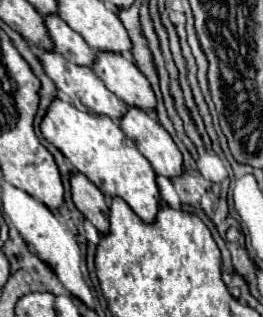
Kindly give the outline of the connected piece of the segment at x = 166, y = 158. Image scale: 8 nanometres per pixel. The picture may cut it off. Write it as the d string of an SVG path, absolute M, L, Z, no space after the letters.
M126 107L120 127L136 143L138 151L150 161L158 175L176 177L184 171L176 143L150 113L138 107Z

